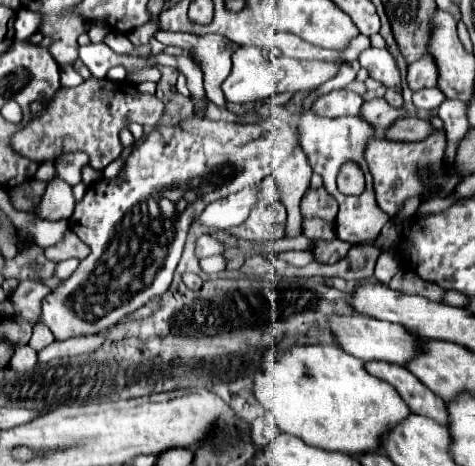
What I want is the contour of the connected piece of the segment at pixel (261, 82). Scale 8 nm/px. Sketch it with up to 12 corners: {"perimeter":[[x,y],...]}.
{"perimeter":[[241,46],[223,82],[229,102],[253,102],[331,80],[341,64],[269,60]]}

